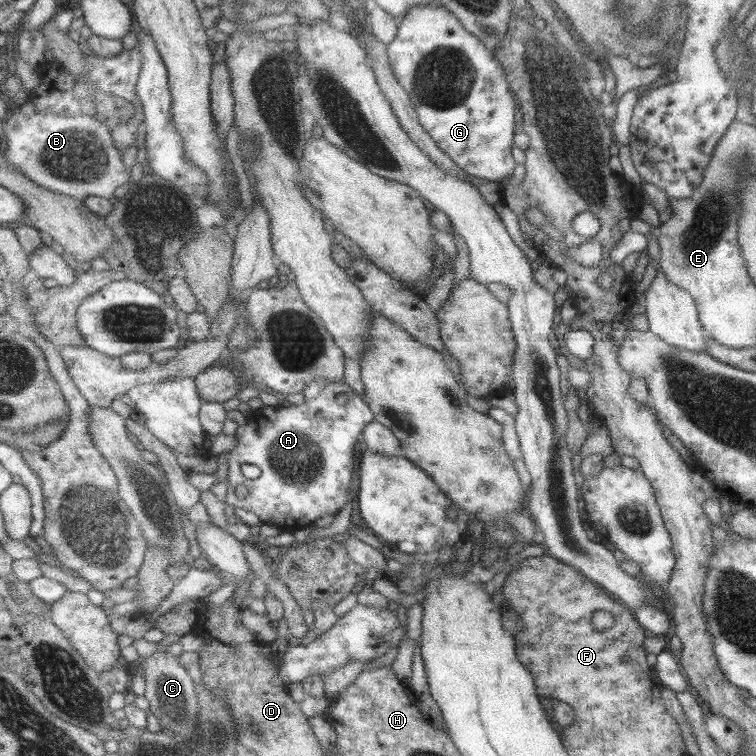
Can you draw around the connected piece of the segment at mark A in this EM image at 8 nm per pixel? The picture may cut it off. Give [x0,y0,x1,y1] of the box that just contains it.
[221,378,376,534]

